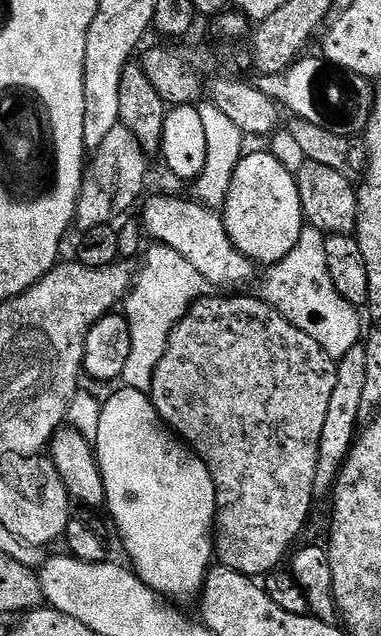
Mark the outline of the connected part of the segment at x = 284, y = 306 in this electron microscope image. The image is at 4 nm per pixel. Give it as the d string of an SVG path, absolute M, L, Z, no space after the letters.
M303 227L302 237L279 264L269 265L270 272L270 296L269 303L273 304L292 326L296 326L304 334L308 334L317 344L320 344L332 357L341 358L348 354L348 350L359 347L362 336L362 320L358 317L359 309L350 304L336 290L332 282L332 274L328 270L328 258L326 257L326 236L317 228Z

